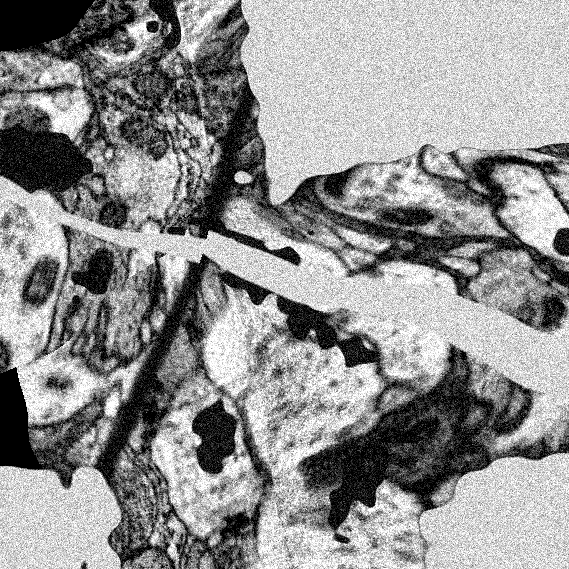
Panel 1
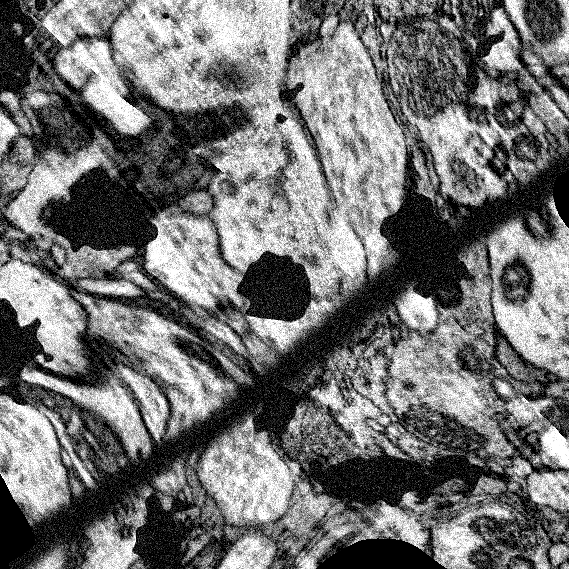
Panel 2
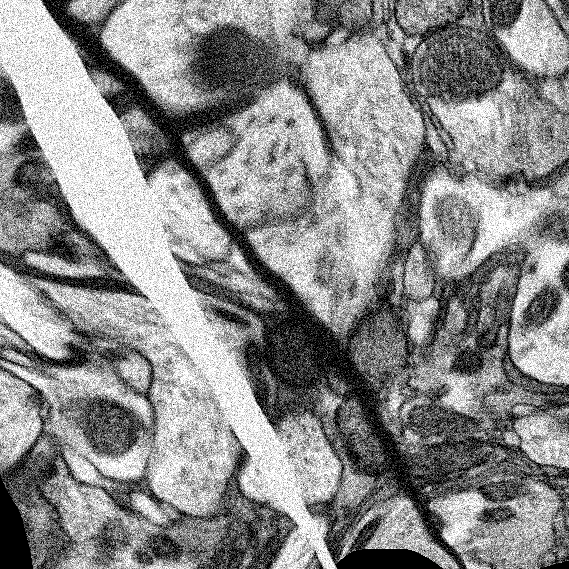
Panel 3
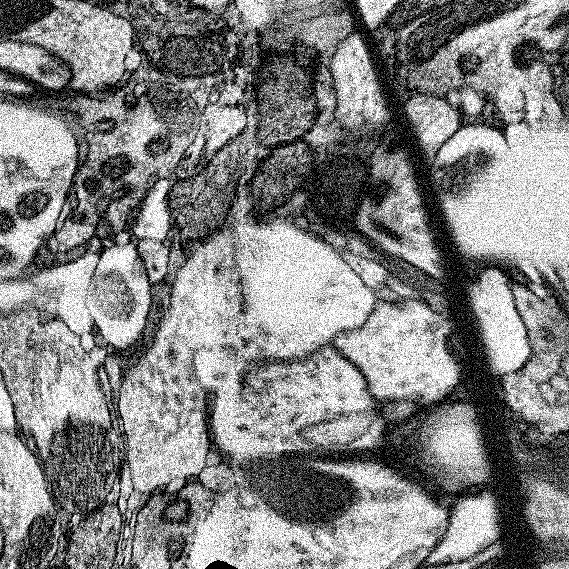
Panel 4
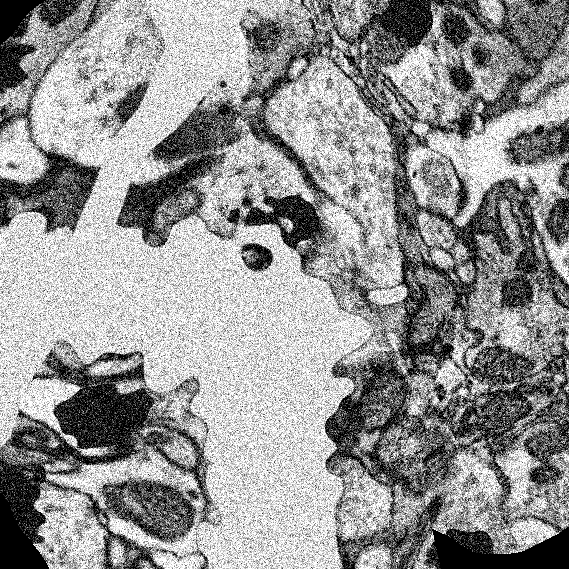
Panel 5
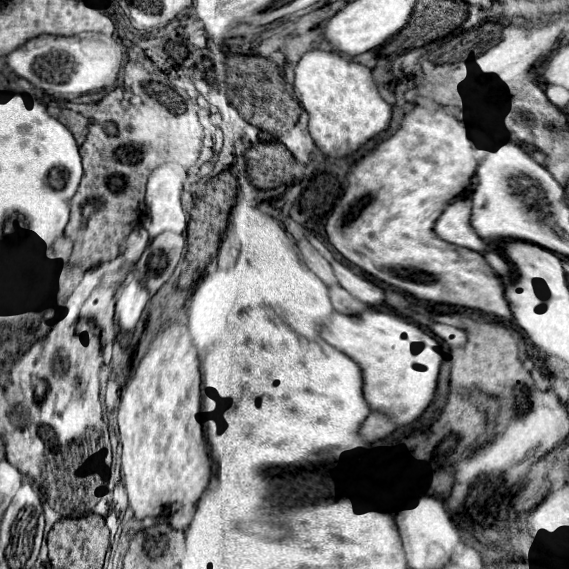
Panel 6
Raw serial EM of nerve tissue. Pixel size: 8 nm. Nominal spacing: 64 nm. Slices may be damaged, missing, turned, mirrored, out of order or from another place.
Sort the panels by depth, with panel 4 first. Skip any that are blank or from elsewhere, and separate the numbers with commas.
4, 3, 5, 2, 1, 6

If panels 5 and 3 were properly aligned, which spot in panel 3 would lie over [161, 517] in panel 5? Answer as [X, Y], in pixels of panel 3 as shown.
[99, 431]

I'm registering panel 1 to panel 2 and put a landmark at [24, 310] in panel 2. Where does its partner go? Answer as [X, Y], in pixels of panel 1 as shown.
[557, 217]

